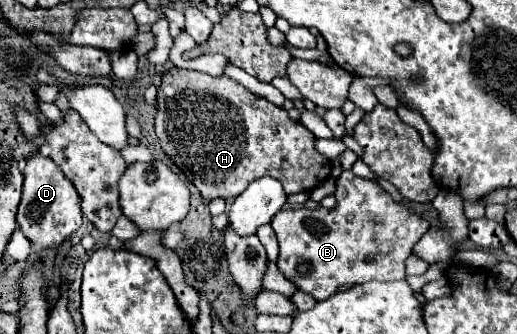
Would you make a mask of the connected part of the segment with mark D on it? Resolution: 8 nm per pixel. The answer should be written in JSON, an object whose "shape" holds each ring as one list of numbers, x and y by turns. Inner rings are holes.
{"shape":[[40,151,32,153,24,167,24,189,22,201,18,205,18,223,28,241,40,249,60,245,82,225,80,195,76,187,72,185,70,179,62,175,58,165,54,165,50,157,40,155]]}

